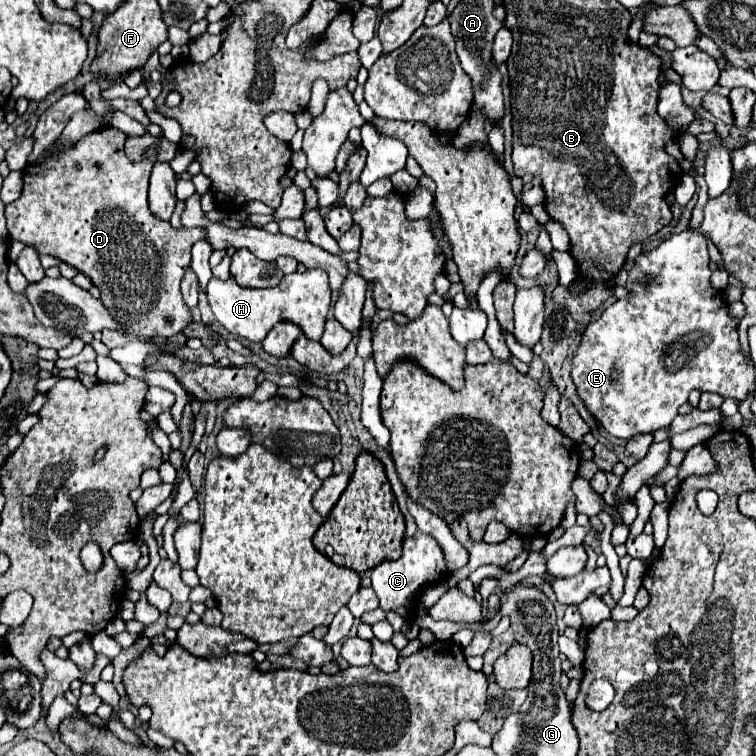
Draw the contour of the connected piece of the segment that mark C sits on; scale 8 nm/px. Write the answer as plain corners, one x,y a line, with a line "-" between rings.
416,531
412,537
404,539
402,557
398,561
384,561
376,569
370,571
372,589
376,591
380,599
380,607
384,611
396,611
404,619
412,619
412,611
416,607
416,593
432,583
442,581
448,575
444,553
440,549
440,543
436,543
434,537
428,537
428,533

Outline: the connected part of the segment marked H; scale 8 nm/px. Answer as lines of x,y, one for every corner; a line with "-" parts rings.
308,269
304,273
296,271
284,275
280,284
272,289
246,289
240,287
232,277
228,281
212,277
206,295
220,325
224,325
234,335
256,343
264,341
270,329
280,321
296,323
302,329
304,337
308,337
310,341
320,341
330,309
328,275
322,269

